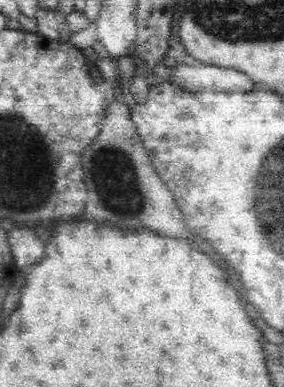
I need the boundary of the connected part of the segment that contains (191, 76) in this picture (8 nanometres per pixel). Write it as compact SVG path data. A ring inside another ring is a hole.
M204 64L201 67L195 65L180 66L173 71L175 75L173 83L193 88L194 90L237 90L237 92L249 92L257 90L257 84L251 80L248 74L237 72L237 70L227 70Z

